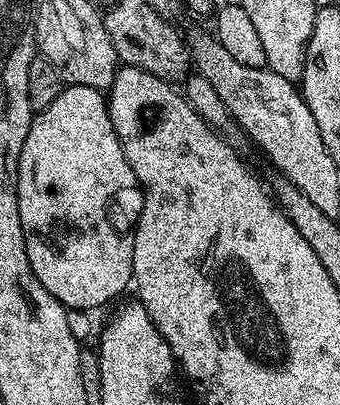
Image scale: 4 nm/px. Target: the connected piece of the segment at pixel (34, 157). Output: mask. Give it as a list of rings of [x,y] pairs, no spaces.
[[[92,86],[63,87],[59,96],[44,110],[35,115],[30,124],[28,138],[24,138],[24,150],[20,150],[18,163],[18,205],[20,206],[20,222],[24,230],[24,242],[28,250],[28,262],[44,290],[52,294],[68,310],[74,308],[98,308],[109,300],[114,300],[127,287],[131,287],[134,279],[132,270],[132,250],[134,249],[134,228],[142,213],[143,189],[134,176],[132,166],[128,166],[128,158],[124,158],[124,150],[118,141],[116,130],[112,126],[108,100],[99,89]]]

